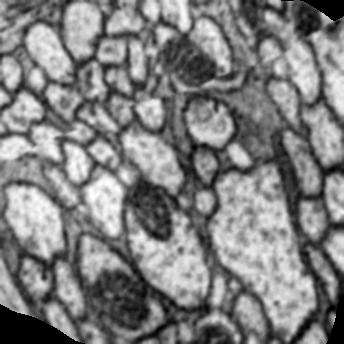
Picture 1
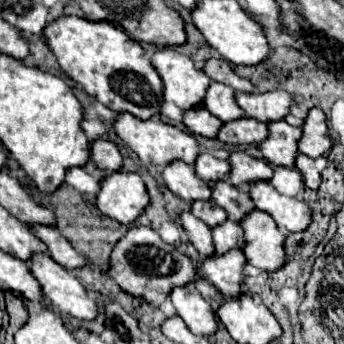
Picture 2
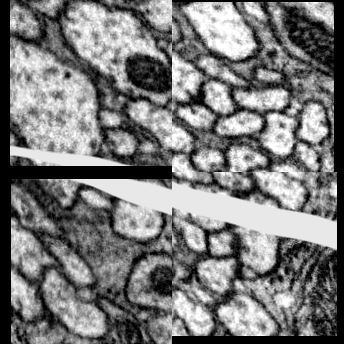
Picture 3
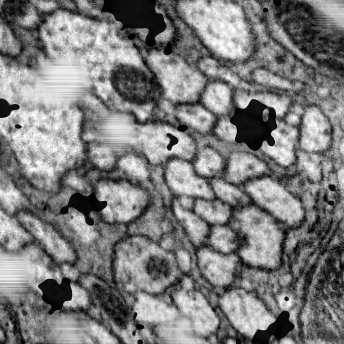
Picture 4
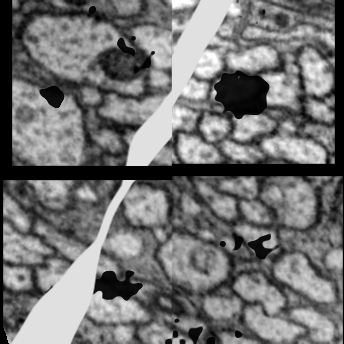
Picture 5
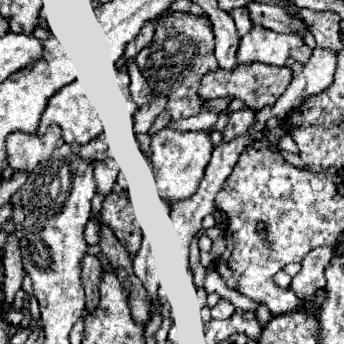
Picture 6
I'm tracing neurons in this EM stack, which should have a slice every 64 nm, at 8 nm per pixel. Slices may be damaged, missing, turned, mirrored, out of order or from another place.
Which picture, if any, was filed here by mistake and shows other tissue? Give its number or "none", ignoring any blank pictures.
6

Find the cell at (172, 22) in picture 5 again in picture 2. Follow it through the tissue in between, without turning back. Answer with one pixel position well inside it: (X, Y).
(218, 70)

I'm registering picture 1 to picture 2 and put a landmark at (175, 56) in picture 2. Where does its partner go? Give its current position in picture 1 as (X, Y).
(104, 233)

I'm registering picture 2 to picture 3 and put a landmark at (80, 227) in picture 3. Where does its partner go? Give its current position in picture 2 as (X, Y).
(58, 206)

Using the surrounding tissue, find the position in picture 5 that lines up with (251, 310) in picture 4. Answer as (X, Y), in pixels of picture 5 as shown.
(316, 277)

